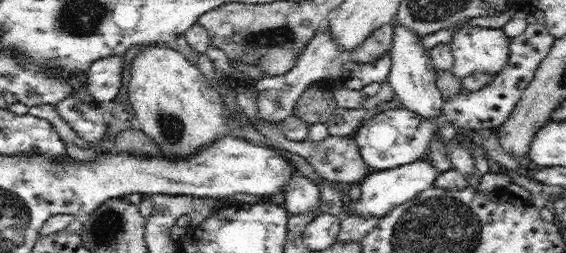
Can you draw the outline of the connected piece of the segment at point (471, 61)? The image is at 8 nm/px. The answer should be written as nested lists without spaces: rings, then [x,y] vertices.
[[[462,27],[450,41],[454,58],[451,71],[459,78],[477,71],[498,75],[508,63],[509,47],[510,38],[502,28]]]

